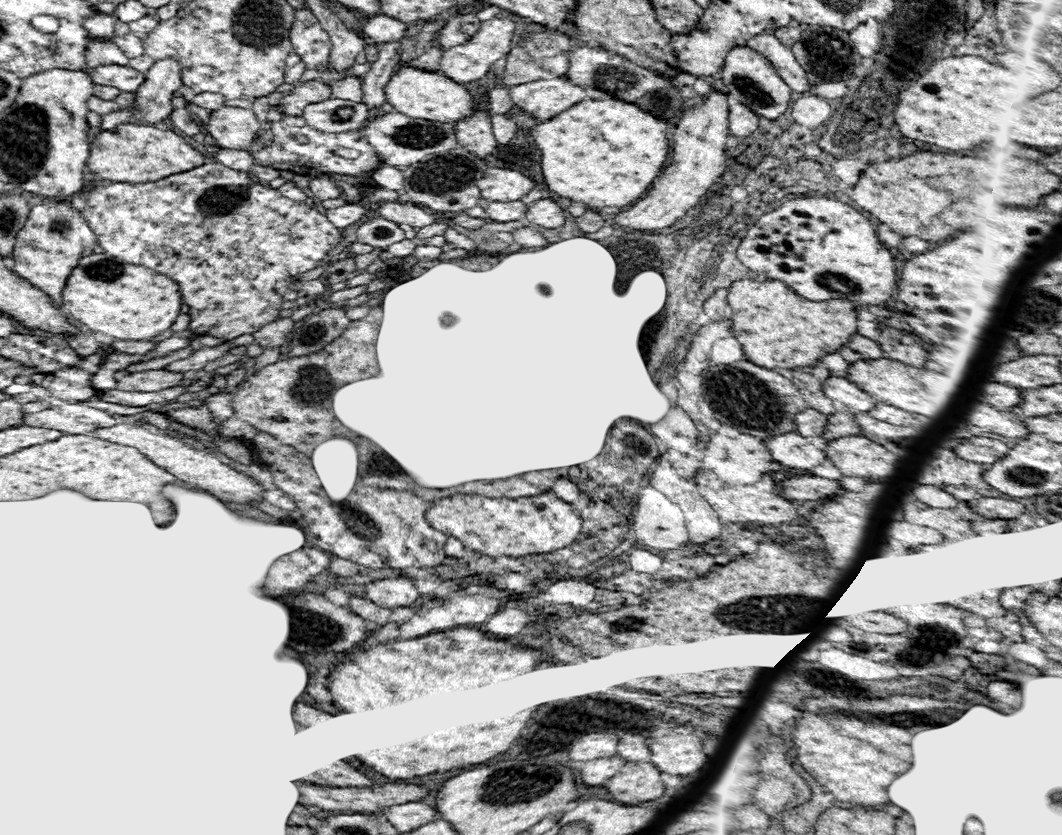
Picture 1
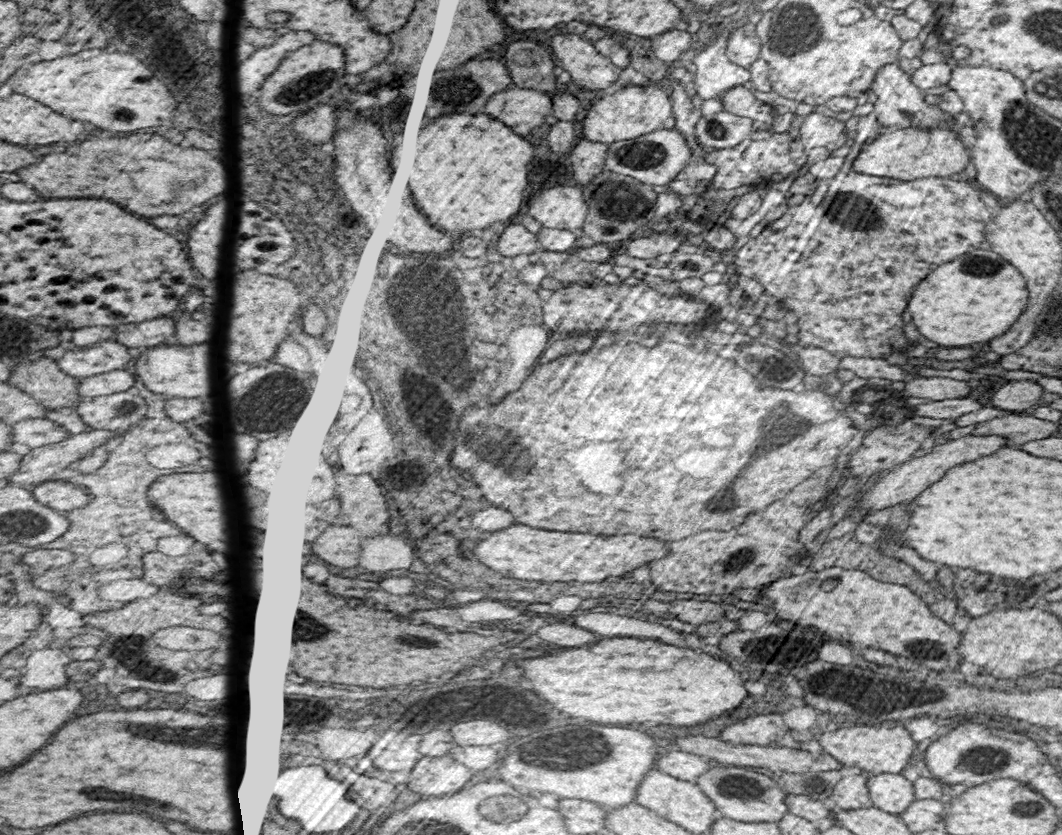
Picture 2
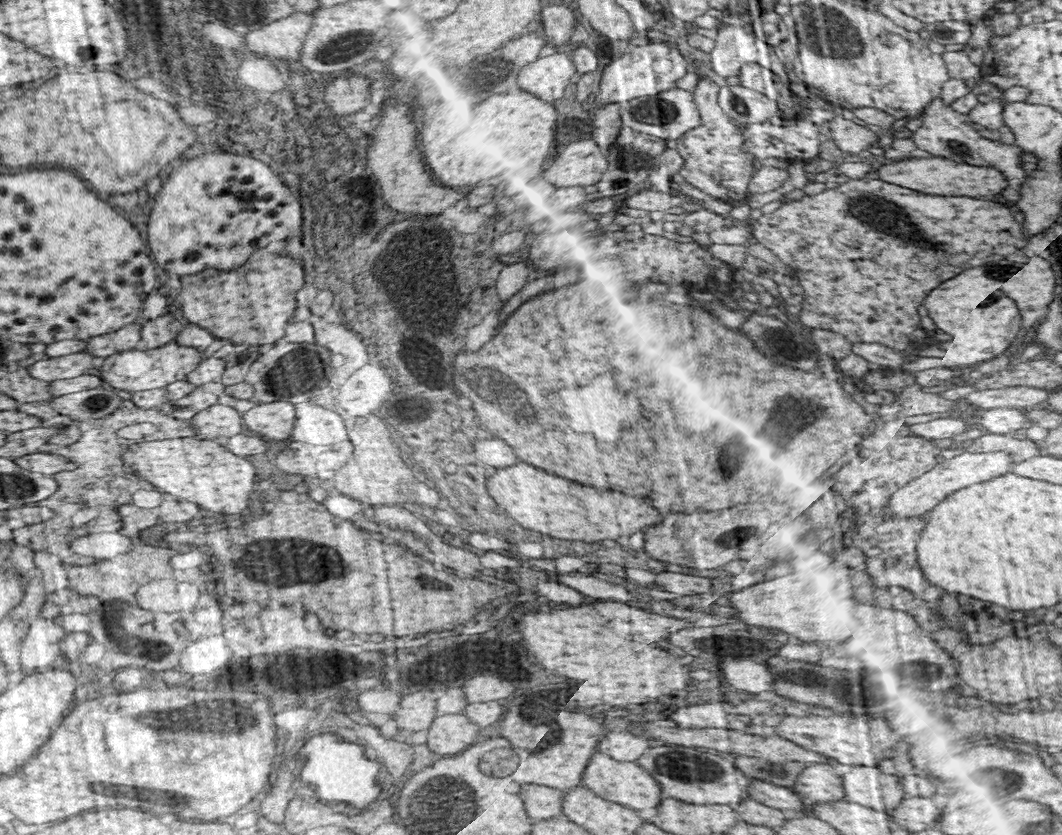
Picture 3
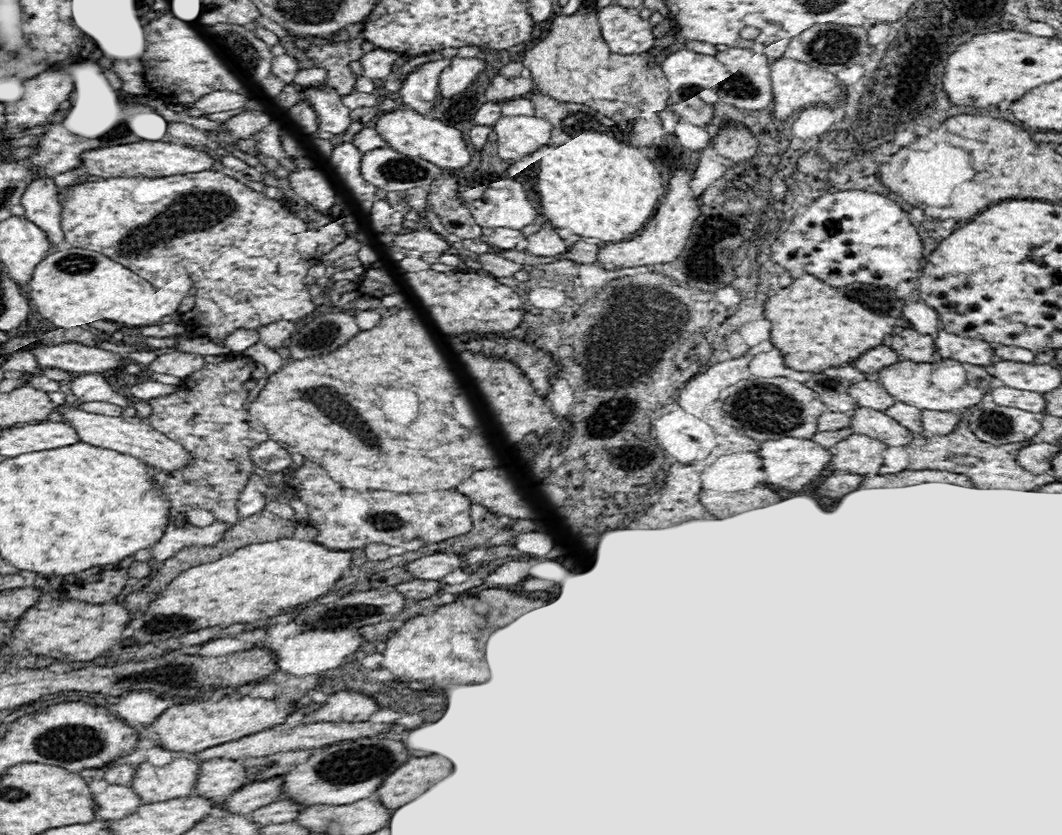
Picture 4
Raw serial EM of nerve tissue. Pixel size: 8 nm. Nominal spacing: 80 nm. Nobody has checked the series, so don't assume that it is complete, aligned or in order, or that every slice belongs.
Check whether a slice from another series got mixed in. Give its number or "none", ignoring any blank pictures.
none

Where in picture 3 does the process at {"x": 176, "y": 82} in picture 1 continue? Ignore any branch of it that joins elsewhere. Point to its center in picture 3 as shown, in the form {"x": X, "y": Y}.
{"x": 945, "y": 134}

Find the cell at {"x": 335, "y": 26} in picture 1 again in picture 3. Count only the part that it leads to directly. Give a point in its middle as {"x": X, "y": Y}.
{"x": 732, "y": 47}

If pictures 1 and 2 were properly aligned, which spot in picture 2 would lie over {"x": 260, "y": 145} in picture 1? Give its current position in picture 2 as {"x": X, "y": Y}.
{"x": 799, "y": 154}

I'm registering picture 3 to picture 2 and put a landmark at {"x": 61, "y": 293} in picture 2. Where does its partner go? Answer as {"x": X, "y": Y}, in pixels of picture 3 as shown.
{"x": 32, "y": 307}

